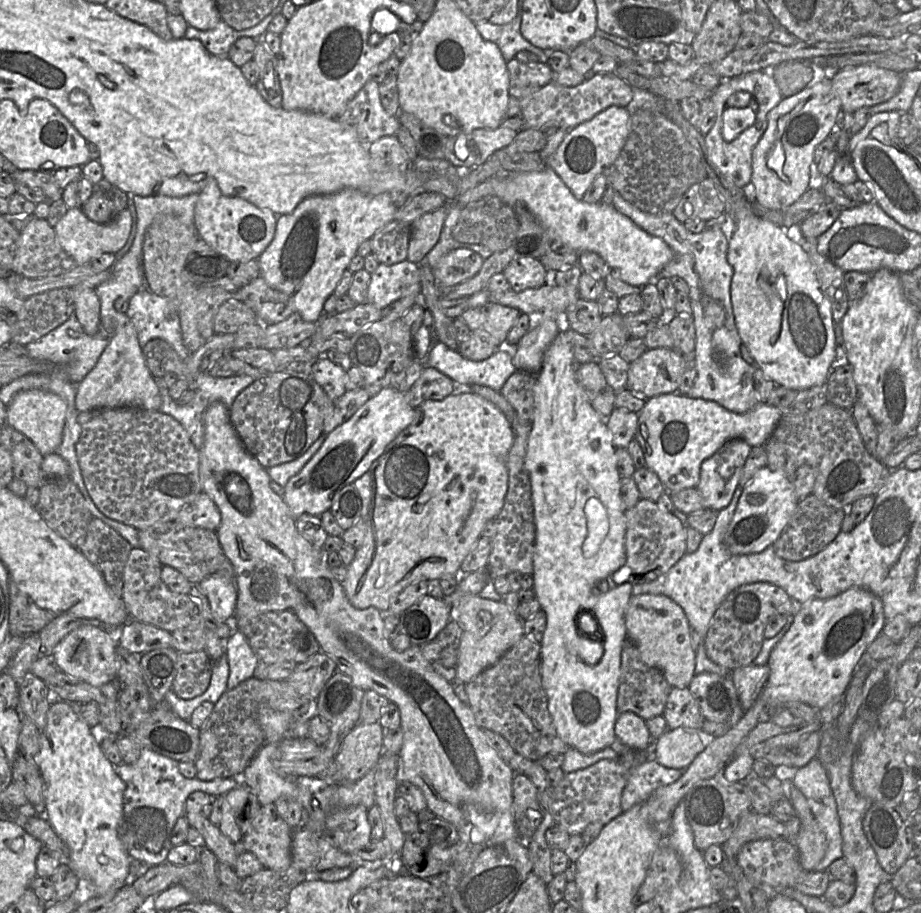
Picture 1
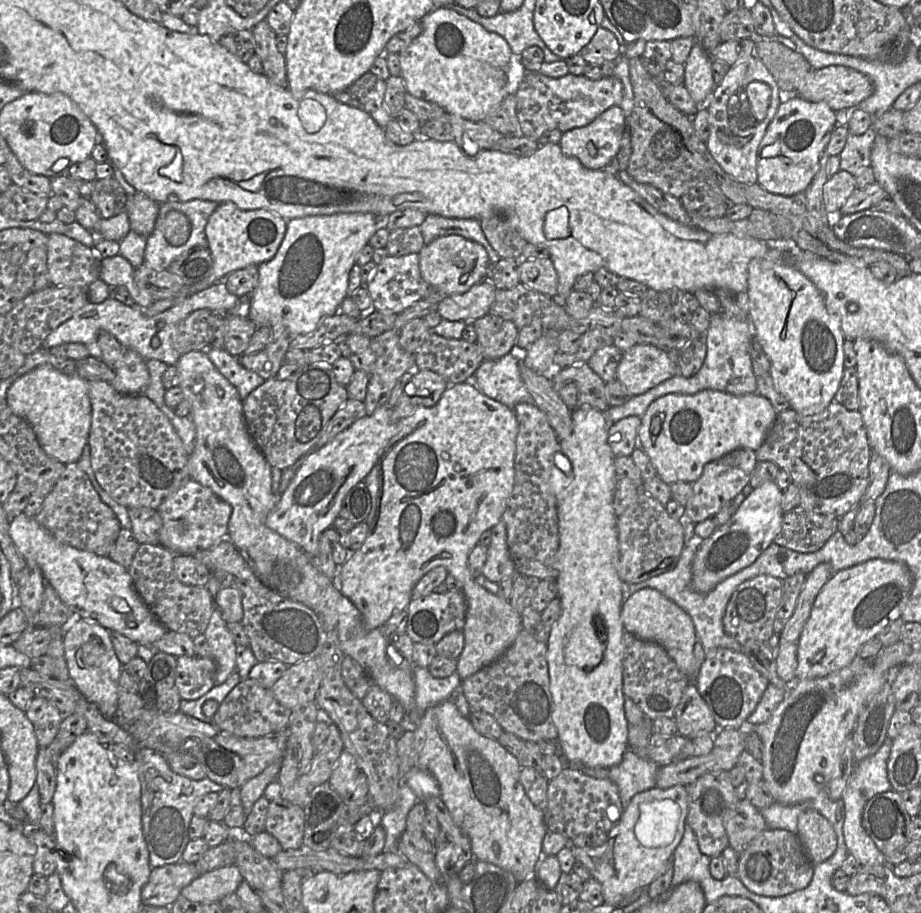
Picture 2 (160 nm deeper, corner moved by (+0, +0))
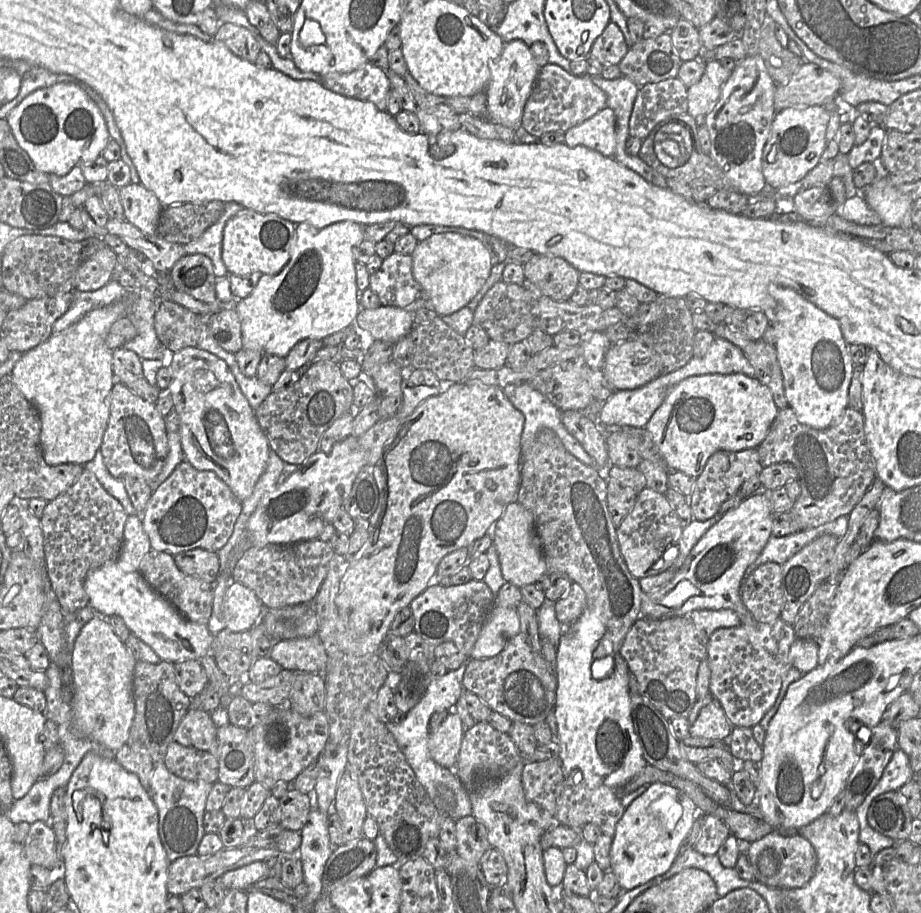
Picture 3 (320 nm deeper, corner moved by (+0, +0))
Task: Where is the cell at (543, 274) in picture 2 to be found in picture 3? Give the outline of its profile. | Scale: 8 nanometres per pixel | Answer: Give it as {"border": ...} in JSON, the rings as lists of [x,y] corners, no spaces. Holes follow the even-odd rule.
{"border":[[[534,254],[531,259],[523,265],[523,273],[525,279],[534,284],[543,295],[555,301],[569,300],[579,285],[580,272],[561,257]]]}

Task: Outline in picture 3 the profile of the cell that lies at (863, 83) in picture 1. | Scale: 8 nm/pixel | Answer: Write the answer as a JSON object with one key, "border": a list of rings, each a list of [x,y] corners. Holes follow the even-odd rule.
{"border":[[[803,62],[789,82],[776,86],[774,107],[777,112],[785,108],[807,108],[825,106],[836,99],[840,81],[818,65]]]}

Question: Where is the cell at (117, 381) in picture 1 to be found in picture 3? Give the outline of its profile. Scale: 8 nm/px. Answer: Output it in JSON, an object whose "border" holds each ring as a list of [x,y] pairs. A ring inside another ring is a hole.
{"border":[[[242,209],[231,217],[223,230],[221,257],[229,274],[245,276],[255,272],[278,274],[288,263],[295,241],[295,223],[276,214]]]}

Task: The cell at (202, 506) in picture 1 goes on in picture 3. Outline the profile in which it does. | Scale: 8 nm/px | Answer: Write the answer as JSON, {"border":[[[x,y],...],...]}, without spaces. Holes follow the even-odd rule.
{"border":[[[184,460],[152,493],[143,525],[153,550],[173,556],[194,548],[217,552],[230,539],[242,509],[243,502],[215,472],[198,470]]]}

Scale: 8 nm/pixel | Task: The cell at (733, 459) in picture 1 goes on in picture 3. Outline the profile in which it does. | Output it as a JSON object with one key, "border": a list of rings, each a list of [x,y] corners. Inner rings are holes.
{"border":[[[749,448],[737,452],[718,451],[707,461],[702,473],[696,478],[689,496],[692,517],[697,521],[706,521],[716,517],[721,505],[730,499],[742,487],[743,483],[754,475],[759,475],[763,467],[759,463],[757,449]]]}

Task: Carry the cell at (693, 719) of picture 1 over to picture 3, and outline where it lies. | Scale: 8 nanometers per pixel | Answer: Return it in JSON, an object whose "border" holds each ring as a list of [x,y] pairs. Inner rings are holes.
{"border":[[[713,700],[701,709],[697,719],[690,724],[689,732],[691,737],[724,741],[733,728],[721,705]]]}

